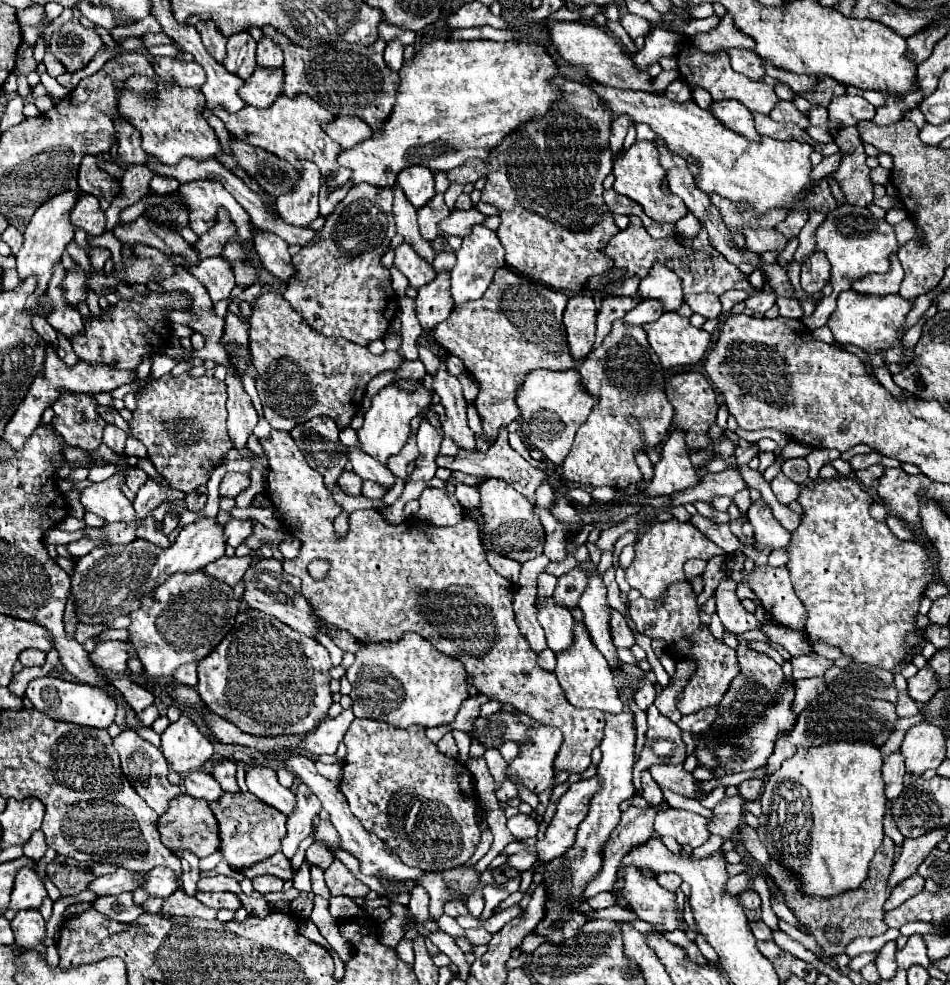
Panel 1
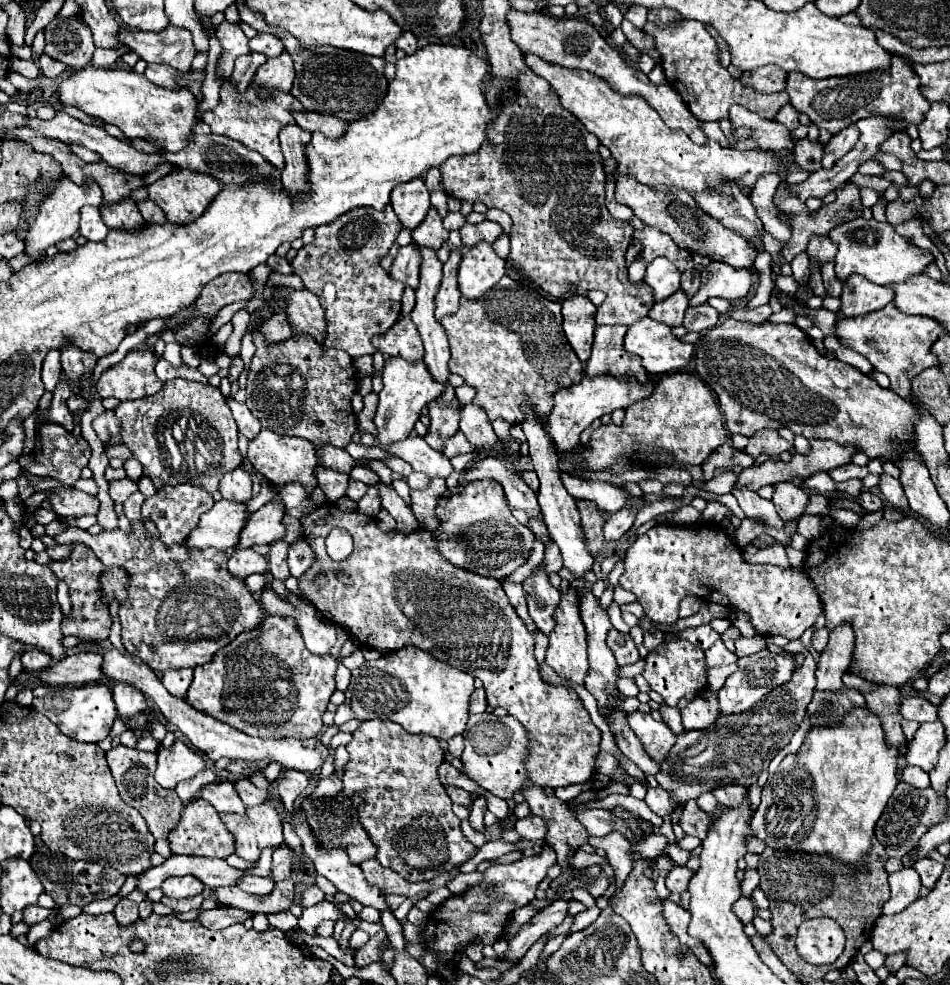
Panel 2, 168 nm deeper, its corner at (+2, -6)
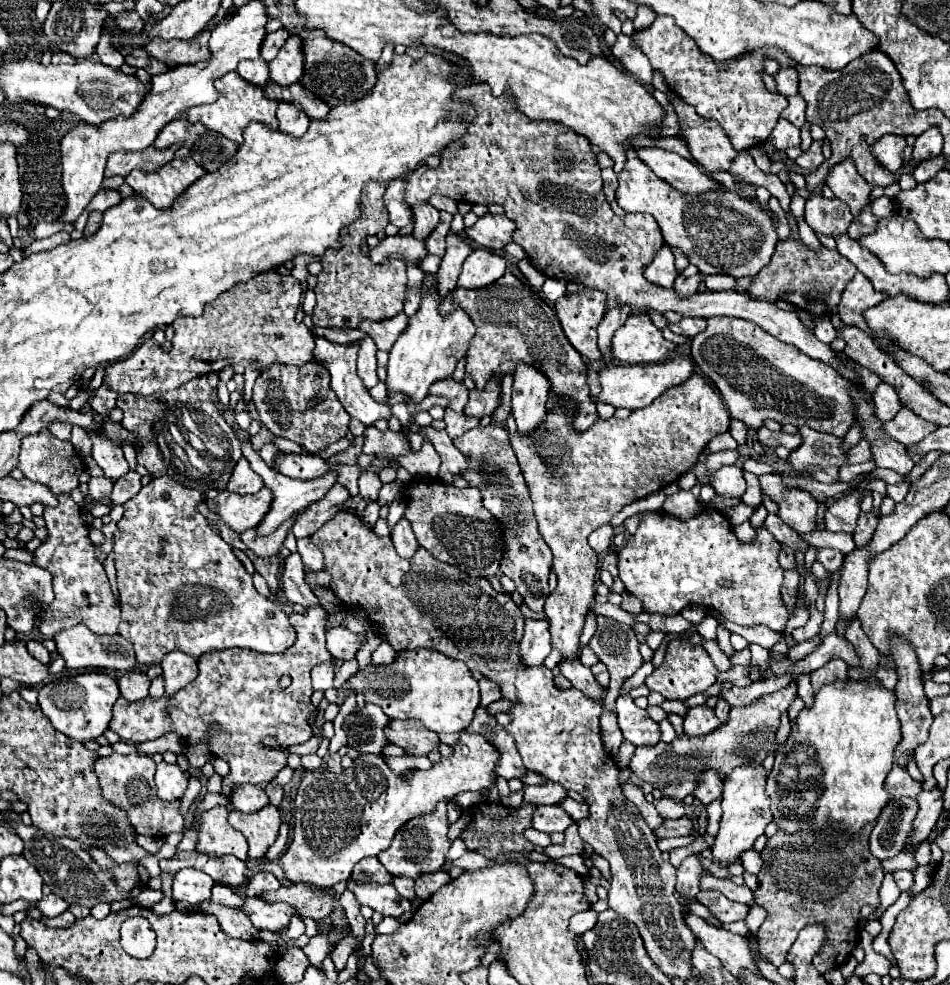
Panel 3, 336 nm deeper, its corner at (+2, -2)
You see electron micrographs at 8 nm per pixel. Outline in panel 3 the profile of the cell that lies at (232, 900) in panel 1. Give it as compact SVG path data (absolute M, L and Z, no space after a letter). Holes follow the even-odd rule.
M146 889L146 891L142 891L142 893L134 899L134 905L138 905L138 907L146 907L146 909L152 909L160 899L162 899L162 891Z

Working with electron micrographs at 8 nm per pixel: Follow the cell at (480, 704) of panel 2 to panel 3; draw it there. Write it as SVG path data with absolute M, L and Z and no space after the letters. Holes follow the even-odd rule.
M484 677L480 679L480 693L482 693L482 701L480 701L482 707L488 707L490 703L502 699L502 695L500 695L500 687L498 687L496 683L484 679Z

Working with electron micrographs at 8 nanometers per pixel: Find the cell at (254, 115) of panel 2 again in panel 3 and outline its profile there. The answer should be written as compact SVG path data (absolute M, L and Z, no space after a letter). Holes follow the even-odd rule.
M230 71L230 73L216 79L216 91L220 93L220 97L212 105L190 107L186 111L186 119L190 123L202 123L210 131L218 131L220 135L224 135L226 139L230 139L238 145L242 143L242 131L246 129L246 125L252 119L276 129L276 107L278 107L278 103L268 99L264 95L262 87L252 87L250 83L244 83L244 79L240 79L240 75L236 71Z

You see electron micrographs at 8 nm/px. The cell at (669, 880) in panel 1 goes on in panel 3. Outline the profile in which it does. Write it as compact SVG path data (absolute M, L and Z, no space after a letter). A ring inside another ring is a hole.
M688 855L682 865L678 867L678 883L676 891L682 895L696 895L700 891L700 879L702 879L704 867L700 863L698 855Z

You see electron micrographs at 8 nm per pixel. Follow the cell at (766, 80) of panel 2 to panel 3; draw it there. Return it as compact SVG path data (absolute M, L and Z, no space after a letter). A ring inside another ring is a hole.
M780 69L778 75L774 77L776 85L778 85L778 91L784 95L784 97L792 97L792 95L798 95L798 71L796 69Z

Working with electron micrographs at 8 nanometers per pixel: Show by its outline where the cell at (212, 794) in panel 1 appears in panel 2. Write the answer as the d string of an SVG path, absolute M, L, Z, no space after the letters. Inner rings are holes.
M220 781L220 783L210 783L200 791L200 797L206 799L216 811L226 811L226 813L244 813L246 807L240 801L240 797L234 791L234 785L230 781Z

